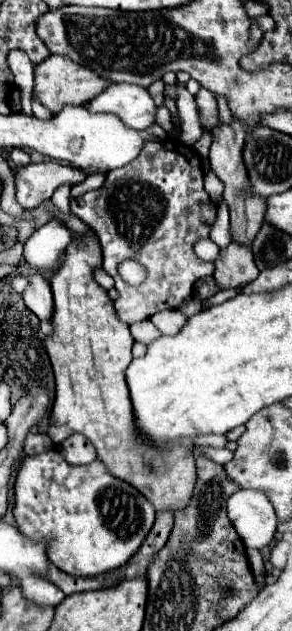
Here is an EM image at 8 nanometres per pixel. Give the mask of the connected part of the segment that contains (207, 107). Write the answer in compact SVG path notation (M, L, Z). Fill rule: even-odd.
M201 87L199 93L195 95L195 101L201 111L201 125L211 131L213 125L217 125L217 99L215 99L215 95Z

